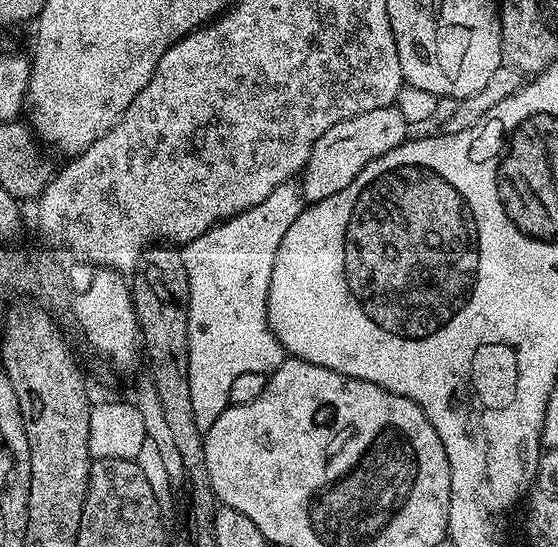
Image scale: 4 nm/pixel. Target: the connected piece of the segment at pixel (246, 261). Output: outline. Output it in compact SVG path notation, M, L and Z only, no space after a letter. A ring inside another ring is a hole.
M291 187L274 188L265 202L219 221L201 238L182 245L185 274L189 274L189 398L193 398L193 416L205 420L205 429L231 404L229 390L240 374L267 376L284 362L283 344L269 326L267 299L281 238L305 207L300 189Z

